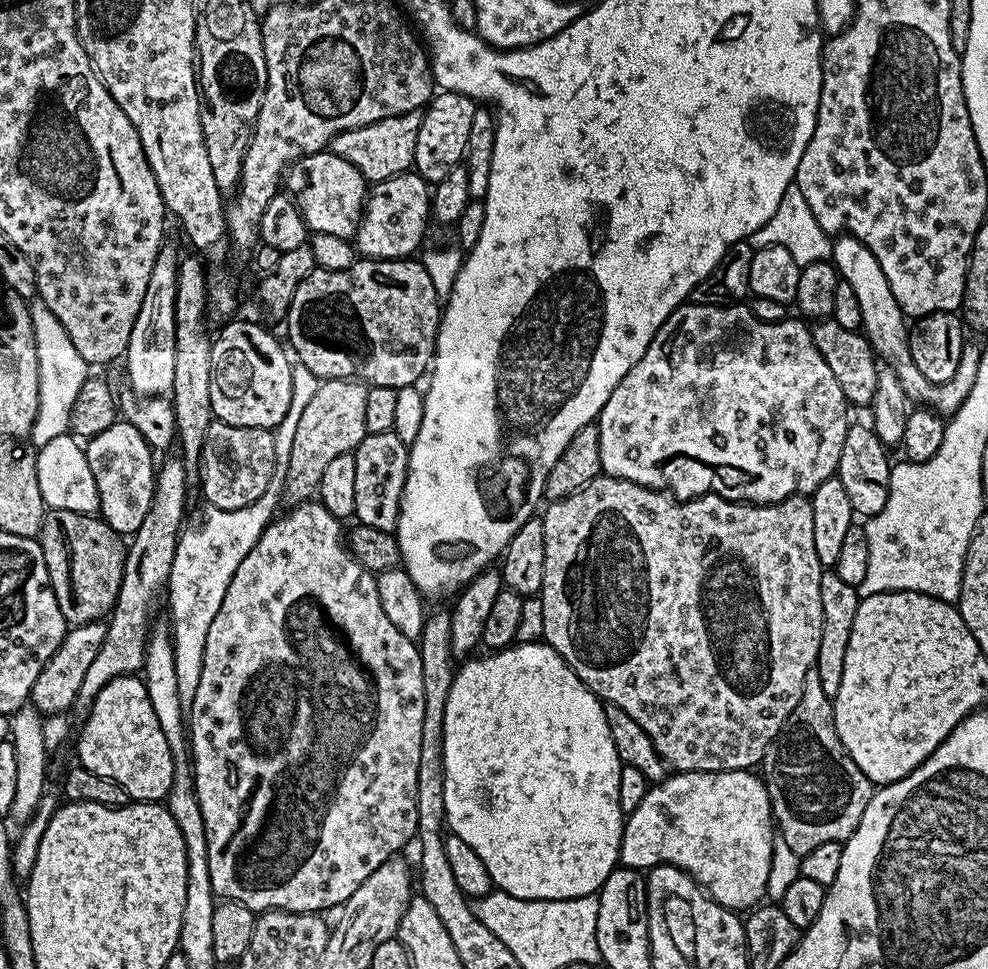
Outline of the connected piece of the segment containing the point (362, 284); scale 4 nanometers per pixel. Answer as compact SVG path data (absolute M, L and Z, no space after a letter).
M357 258L354 263L349 266L346 270L326 270L325 268L315 267L312 270L312 273L308 275L307 278L303 280L303 282L298 286L298 290L294 290L294 298L290 302L290 306L288 307L288 315L286 317L286 323L288 323L288 340L287 343L290 345L292 343L291 351L294 353L295 359L301 360L306 366L306 370L310 370L313 372L315 376L319 376L321 381L325 380L359 380L369 386L390 386L391 388L405 388L406 386L410 386L411 384L416 384L419 381L419 376L423 377L425 373L429 371L433 355L436 350L436 335L438 334L438 330L440 329L440 318L442 315L442 299L435 292L433 279L430 278L430 275L426 272L426 267L421 264L421 261L416 258L405 258L403 260L370 260L367 258Z

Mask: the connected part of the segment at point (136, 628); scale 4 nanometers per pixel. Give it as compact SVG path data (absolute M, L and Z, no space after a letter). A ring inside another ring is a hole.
M179 455L171 456L164 458L169 458L169 460L161 459L155 469L155 484L150 510L147 512L142 526L138 526L138 530L132 533L130 543L127 545L124 554L122 586L118 590L116 604L106 620L108 629L106 630L106 638L102 642L102 650L98 650L98 654L94 657L94 663L87 668L86 678L82 681L82 690L78 690L78 699L75 703L77 709L87 710L91 708L92 699L96 697L98 690L102 690L102 686L106 686L106 682L110 682L119 676L139 673L143 669L148 637L154 627L152 615L156 612L156 603L159 600L161 603L162 593L168 587L170 570L174 563L175 548L179 544L181 531L186 524L184 522L184 507L188 504L188 491L190 491L190 485L186 478L186 466Z

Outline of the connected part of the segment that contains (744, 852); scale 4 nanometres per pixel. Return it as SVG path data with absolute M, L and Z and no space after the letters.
M755 771L676 772L653 783L642 802L627 813L620 839L619 863L637 870L673 864L694 877L697 884L723 908L751 910L766 896L773 839L772 799L763 779Z

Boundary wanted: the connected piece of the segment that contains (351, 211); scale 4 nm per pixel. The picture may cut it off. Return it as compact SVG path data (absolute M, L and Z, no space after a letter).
M331 150L301 156L287 169L286 188L295 200L296 209L302 214L309 233L334 234L334 238L343 240L355 237L360 213L364 210L366 181L358 169L346 162L346 158L338 158L338 154Z

